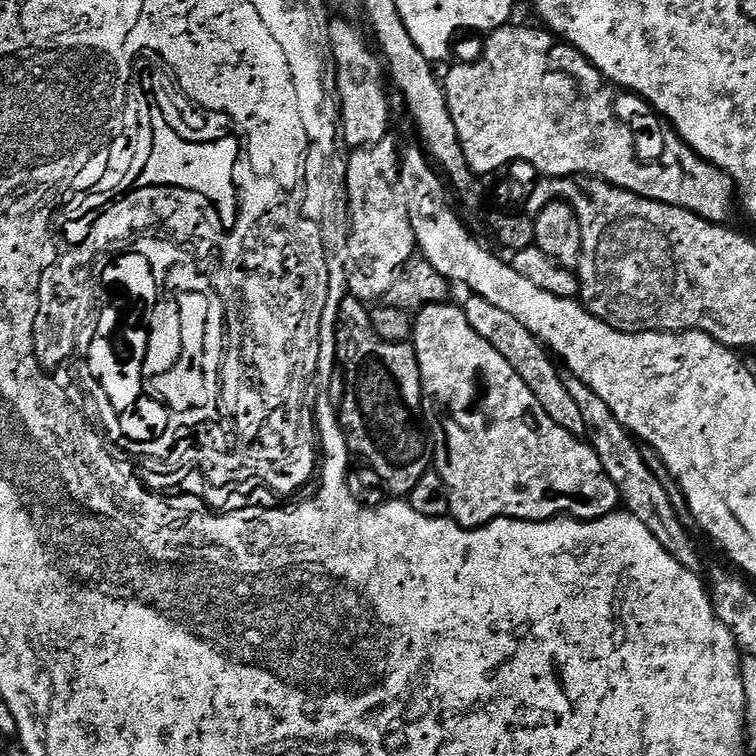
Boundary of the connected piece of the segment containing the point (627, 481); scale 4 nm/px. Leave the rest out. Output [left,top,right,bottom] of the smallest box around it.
[564,376,700,572]

